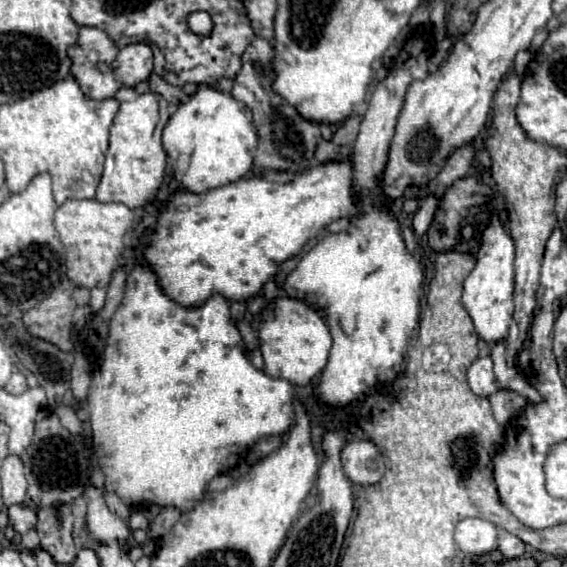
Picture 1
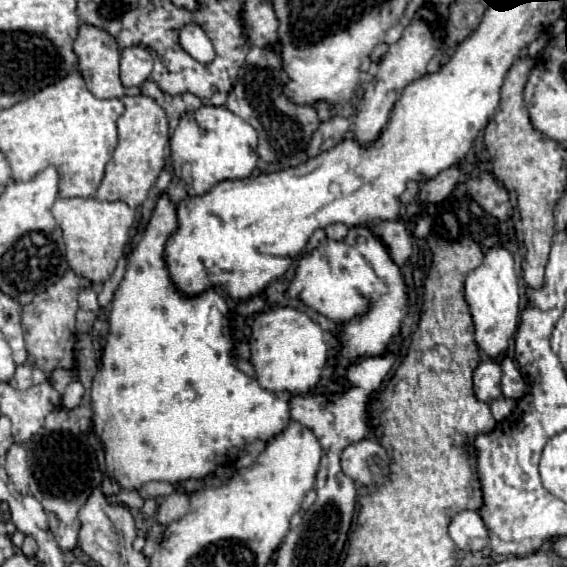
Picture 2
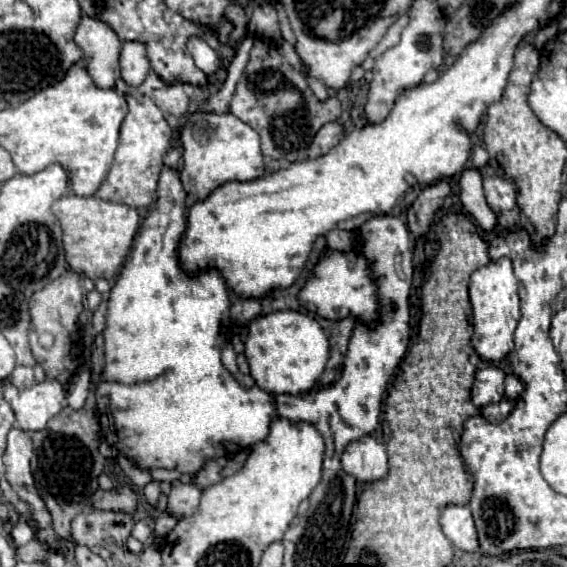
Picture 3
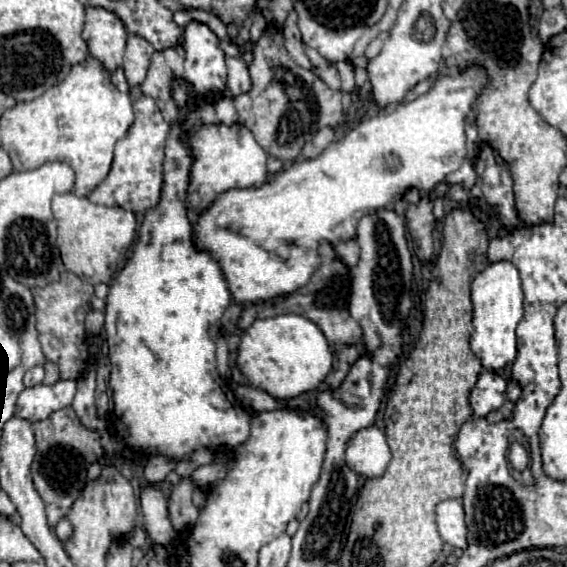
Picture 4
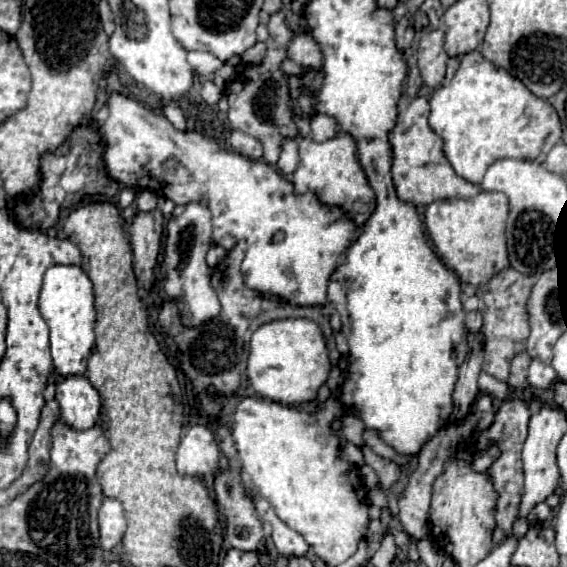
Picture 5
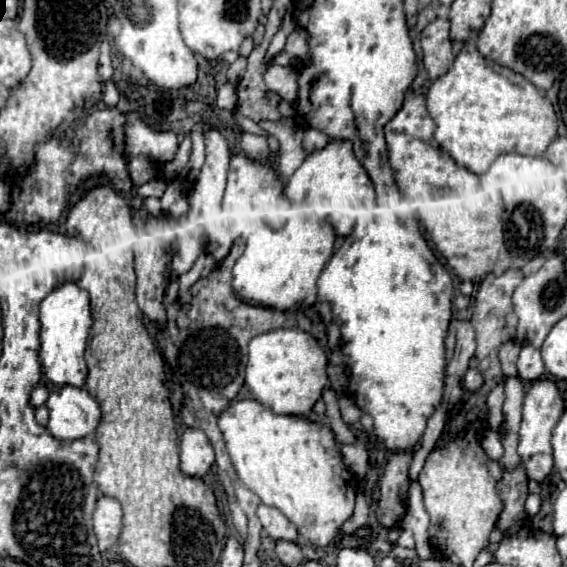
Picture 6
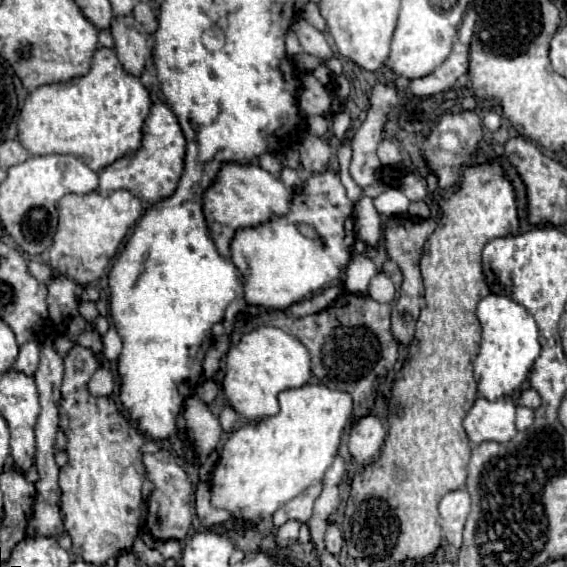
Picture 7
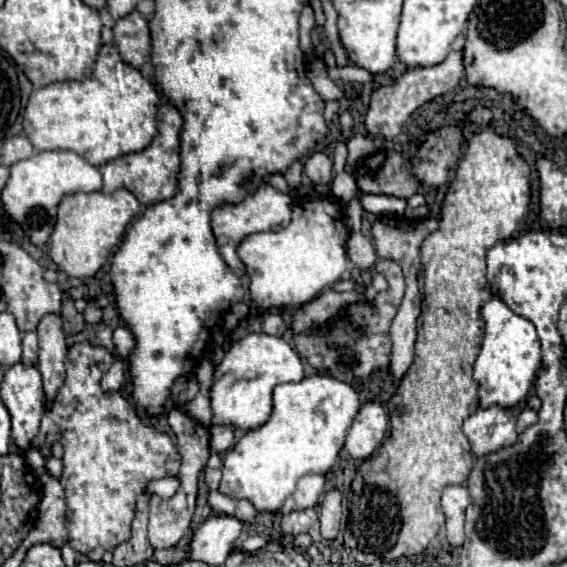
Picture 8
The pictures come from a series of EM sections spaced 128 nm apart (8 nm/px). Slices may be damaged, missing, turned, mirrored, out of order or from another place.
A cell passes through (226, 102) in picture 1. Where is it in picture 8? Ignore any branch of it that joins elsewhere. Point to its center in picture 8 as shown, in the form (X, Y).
(267, 210)

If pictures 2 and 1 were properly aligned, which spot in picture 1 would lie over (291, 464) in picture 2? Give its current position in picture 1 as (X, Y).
(290, 465)

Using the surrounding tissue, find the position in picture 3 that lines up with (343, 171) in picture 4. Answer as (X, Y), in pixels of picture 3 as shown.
(345, 171)

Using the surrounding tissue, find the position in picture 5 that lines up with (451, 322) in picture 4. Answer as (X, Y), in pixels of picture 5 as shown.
(117, 321)

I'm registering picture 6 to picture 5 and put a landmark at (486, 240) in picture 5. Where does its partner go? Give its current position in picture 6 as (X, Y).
(480, 238)

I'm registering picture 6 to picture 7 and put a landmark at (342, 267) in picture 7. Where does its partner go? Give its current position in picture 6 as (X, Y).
(218, 272)

